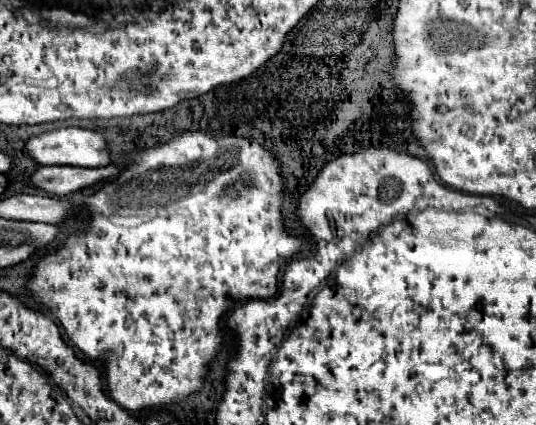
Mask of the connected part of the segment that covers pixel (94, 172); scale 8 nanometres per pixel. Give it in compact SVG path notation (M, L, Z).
M43 166L37 168L29 182L31 186L45 190L53 196L65 196L79 188L91 186L99 180L109 180L117 176L117 166L103 166L103 168L77 168L77 166Z

